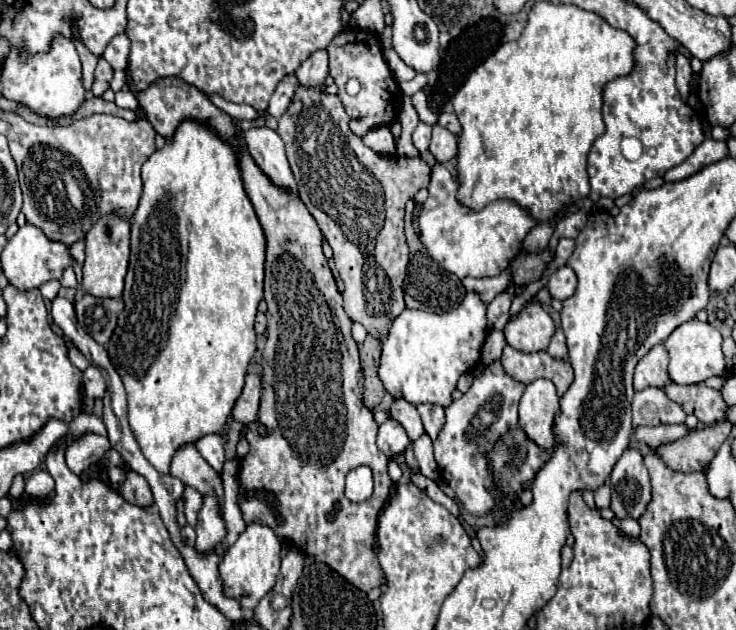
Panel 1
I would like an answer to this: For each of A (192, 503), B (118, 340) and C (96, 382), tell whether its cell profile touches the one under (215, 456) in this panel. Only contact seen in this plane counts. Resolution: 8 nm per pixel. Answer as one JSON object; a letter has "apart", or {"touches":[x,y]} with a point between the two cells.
{"A":"apart","B":{"touches":[208,434]},"C":"apart"}

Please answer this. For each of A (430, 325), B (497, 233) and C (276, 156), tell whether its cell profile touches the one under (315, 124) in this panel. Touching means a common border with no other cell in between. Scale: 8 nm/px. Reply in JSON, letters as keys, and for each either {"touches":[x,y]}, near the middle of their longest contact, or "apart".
{"A":{"touches":[390,326]},"B":{"touches":[429,177]},"C":{"touches":[287,159]}}

